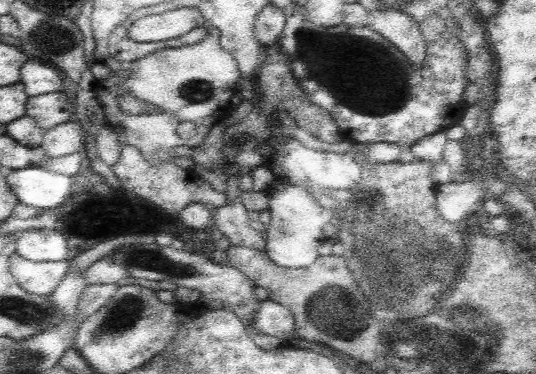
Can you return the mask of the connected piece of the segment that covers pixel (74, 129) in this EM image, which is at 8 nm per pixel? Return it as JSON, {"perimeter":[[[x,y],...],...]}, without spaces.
{"perimeter":[[[69,120],[46,130],[42,138],[41,148],[51,158],[67,156],[67,154],[73,154],[81,148],[81,144],[84,142],[83,134],[85,132],[81,130],[79,122]]]}

